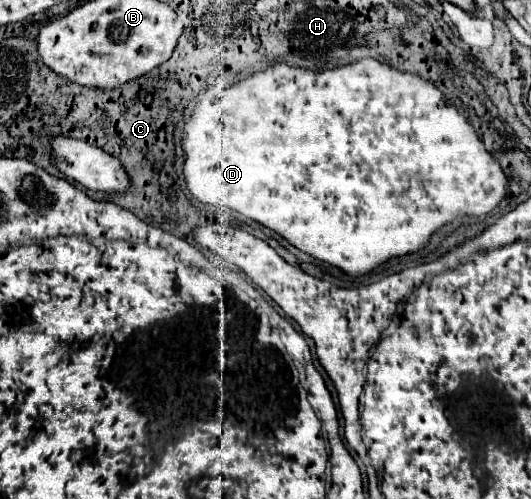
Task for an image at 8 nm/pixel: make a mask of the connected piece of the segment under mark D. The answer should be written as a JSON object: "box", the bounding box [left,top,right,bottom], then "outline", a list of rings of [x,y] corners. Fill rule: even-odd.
{"box":[181,58,507,276],"outline":[[[361,58],[347,66],[337,66],[331,70],[307,70],[289,64],[275,64],[263,72],[255,72],[253,76],[237,84],[215,84],[205,90],[205,94],[201,94],[199,102],[195,104],[189,120],[185,122],[181,142],[185,152],[183,180],[187,184],[187,190],[199,202],[235,210],[271,228],[301,252],[327,262],[349,276],[363,276],[391,258],[423,250],[429,244],[429,238],[441,226],[453,222],[459,216],[487,214],[507,196],[507,176],[501,170],[499,162],[485,148],[469,120],[445,100],[441,90],[417,74],[401,72],[375,58]]]}

